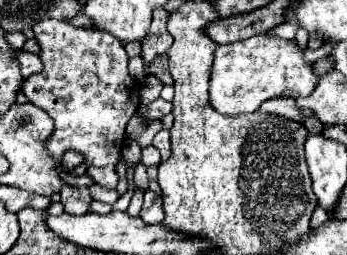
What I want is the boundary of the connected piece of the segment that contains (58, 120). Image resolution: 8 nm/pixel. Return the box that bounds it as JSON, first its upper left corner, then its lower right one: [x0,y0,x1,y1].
[22,19,140,189]

